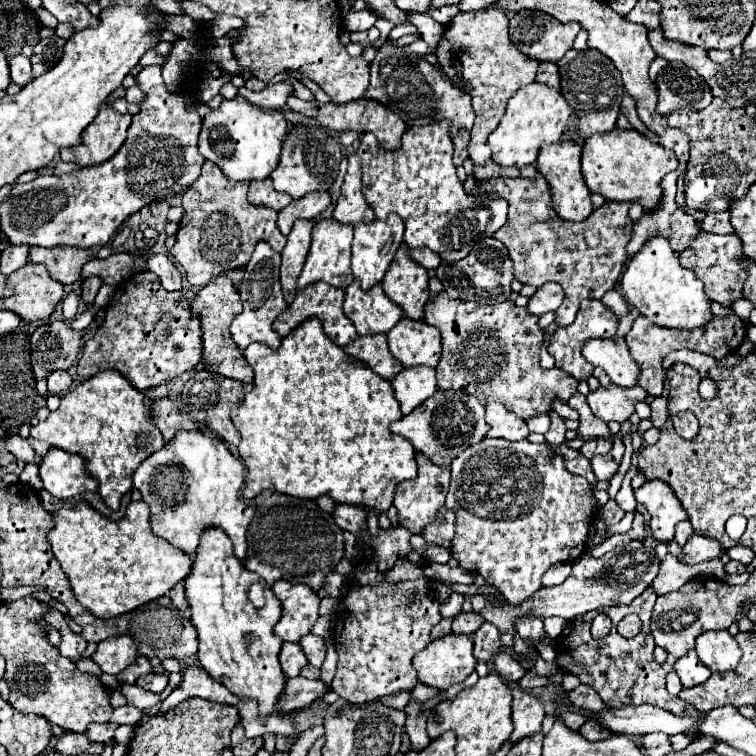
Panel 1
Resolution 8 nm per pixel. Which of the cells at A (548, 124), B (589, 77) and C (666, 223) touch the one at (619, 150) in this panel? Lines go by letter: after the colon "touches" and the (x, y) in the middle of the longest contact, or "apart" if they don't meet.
A: apart
B: touches (600, 133)
C: touches (662, 193)

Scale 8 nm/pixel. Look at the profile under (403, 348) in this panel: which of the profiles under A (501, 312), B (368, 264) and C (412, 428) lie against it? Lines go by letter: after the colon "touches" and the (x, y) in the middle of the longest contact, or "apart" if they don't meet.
A: touches (440, 339)
B: apart
C: apart

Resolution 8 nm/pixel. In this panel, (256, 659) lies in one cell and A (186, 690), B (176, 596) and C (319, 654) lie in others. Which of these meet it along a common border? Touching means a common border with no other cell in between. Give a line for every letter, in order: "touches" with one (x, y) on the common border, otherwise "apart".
A: touches (218, 681)
B: touches (185, 594)
C: apart

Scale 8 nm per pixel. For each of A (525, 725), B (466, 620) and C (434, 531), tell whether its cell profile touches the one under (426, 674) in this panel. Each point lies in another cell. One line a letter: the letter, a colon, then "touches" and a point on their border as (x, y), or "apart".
A: apart
B: touches (461, 634)
C: apart

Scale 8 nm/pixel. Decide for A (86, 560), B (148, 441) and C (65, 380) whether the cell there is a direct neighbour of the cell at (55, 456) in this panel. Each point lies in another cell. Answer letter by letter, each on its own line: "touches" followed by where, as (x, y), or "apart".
A: touches (60, 500)
B: touches (84, 464)
C: apart

